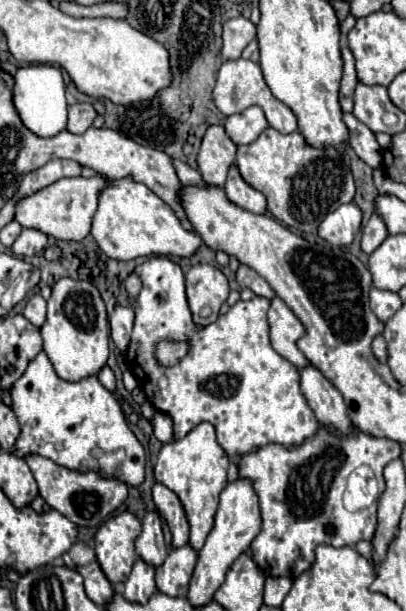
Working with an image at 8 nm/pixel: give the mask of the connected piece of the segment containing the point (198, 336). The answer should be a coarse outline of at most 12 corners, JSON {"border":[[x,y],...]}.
{"border":[[240,300],[188,354],[128,368],[176,438],[210,422],[228,456],[300,444],[320,424],[268,340],[270,300]]}

